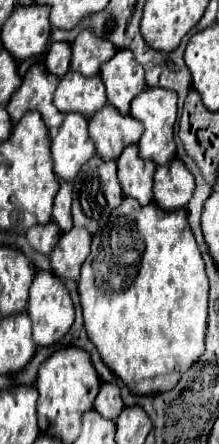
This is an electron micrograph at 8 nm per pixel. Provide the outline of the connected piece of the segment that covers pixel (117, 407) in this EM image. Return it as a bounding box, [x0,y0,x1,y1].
[93,384,123,420]

